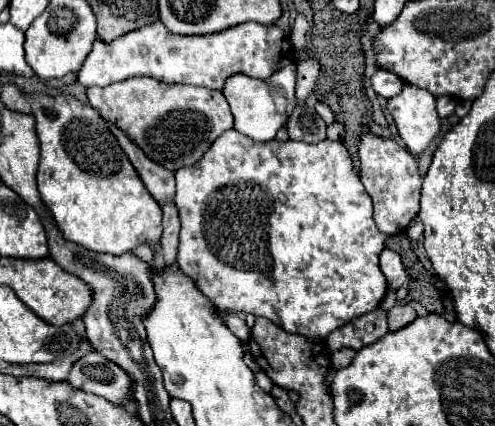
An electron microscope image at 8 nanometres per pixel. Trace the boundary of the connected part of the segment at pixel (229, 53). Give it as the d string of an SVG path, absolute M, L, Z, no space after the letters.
M155 21L143 29L135 29L135 33L127 33L111 43L95 39L93 51L89 53L89 57L85 59L83 67L77 73L77 81L83 87L95 87L95 85L107 87L115 81L125 81L133 75L147 75L147 77L167 81L167 83L189 83L189 85L201 85L201 87L209 87L209 89L221 89L225 79L233 73L245 73L249 77L267 79L291 61L293 61L293 45L287 41L285 33L277 25L265 27L265 25L257 25L257 23L243 23L243 25L237 25L235 29L227 29L227 31L215 33L215 35L183 37L183 35L171 33L161 21Z

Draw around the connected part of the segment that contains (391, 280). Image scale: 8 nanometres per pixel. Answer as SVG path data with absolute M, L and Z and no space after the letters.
M383 249L379 257L381 257L381 271L387 277L389 289L393 289L393 291L399 289L407 281L407 271L401 263L401 257L391 249Z

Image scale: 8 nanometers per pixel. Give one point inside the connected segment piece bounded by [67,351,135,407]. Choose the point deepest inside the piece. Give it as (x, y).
(93, 373)

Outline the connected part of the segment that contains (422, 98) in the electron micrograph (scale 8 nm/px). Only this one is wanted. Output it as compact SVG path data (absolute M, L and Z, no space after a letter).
M405 85L397 97L389 99L387 109L395 119L401 139L413 155L425 153L425 149L441 131L437 101L425 89Z

